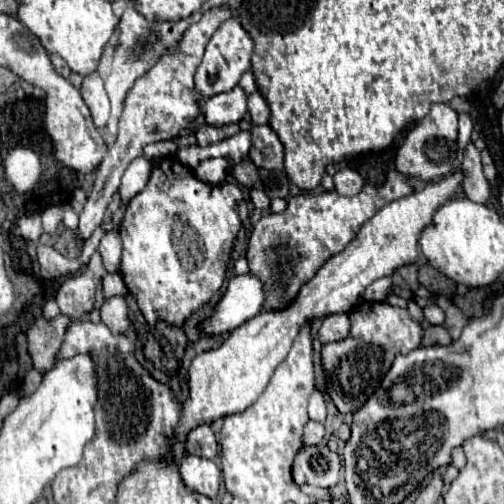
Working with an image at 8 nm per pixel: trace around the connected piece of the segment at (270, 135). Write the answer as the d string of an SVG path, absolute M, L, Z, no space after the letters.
M269 125L253 127L249 157L257 167L283 169L283 143Z

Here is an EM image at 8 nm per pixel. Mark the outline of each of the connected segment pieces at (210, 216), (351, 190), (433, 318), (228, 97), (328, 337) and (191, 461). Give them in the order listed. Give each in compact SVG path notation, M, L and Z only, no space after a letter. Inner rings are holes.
M161 157L165 161L153 163L151 177L143 191L139 191L127 205L125 217L121 221L123 255L119 272L129 293L137 299L141 313L149 325L163 319L173 325L183 325L193 309L207 303L221 287L225 279L227 261L231 255L233 241L241 229L241 219L237 213L239 201L245 199L241 187L231 181L211 185L201 181L193 169L175 161L175 157Z
M343 167L339 169L335 175L333 175L333 181L335 181L335 189L339 195L347 195L347 197L353 197L355 193L361 191L363 187L363 179L357 171L349 169L349 167Z
M427 305L427 307L423 307L423 315L425 315L425 319L427 319L431 325L441 325L441 323L445 321L445 313L443 313L443 309L437 307L437 305Z
M235 85L227 93L217 93L205 103L205 121L209 125L229 125L239 123L247 113L247 95Z
M341 313L341 315L327 315L323 319L323 325L319 329L319 339L323 343L329 343L329 341L341 341L343 337L347 337L349 333L349 317L347 313Z
M191 453L183 457L179 465L179 475L189 489L199 491L207 497L215 497L221 485L221 471L215 465L215 461Z

